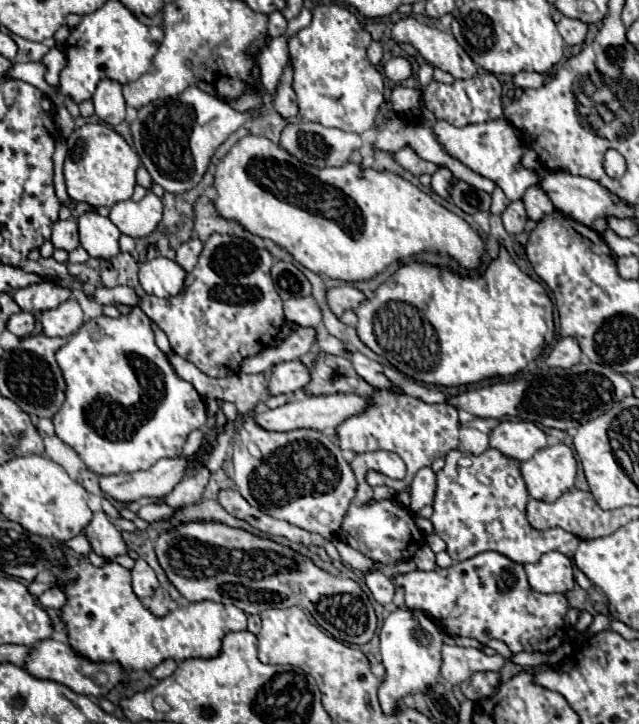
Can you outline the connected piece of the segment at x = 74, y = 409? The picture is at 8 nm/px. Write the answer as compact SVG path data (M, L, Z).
M132 308L128 316L100 316L86 322L68 338L68 344L58 350L56 362L62 368L68 386L66 400L52 418L56 436L74 448L86 468L98 476L148 470L160 458L180 458L188 434L192 430L202 430L206 424L204 398L190 382L174 372L172 364L154 342L150 318L140 308Z

